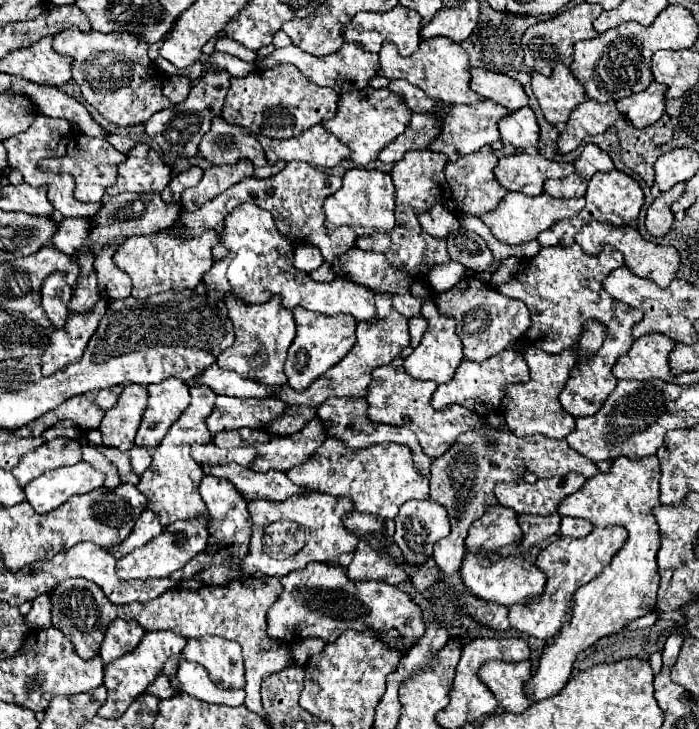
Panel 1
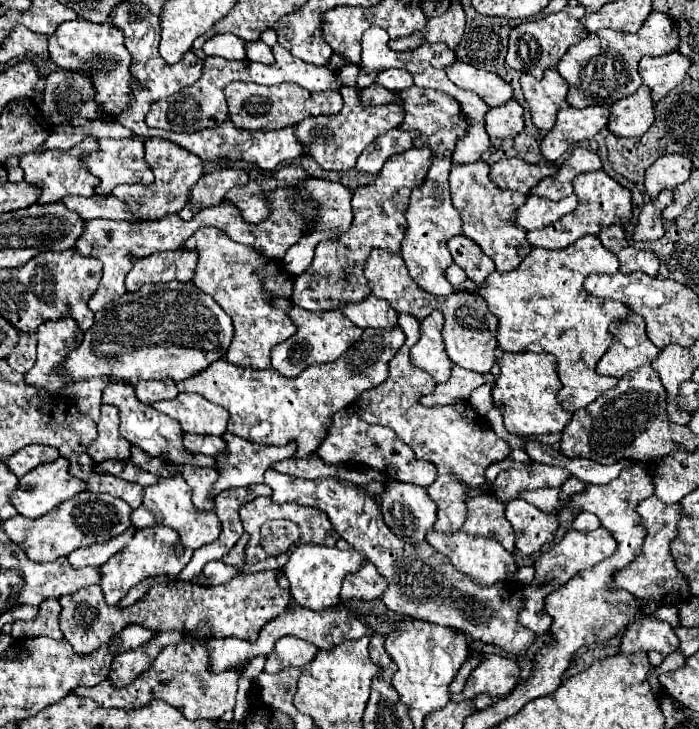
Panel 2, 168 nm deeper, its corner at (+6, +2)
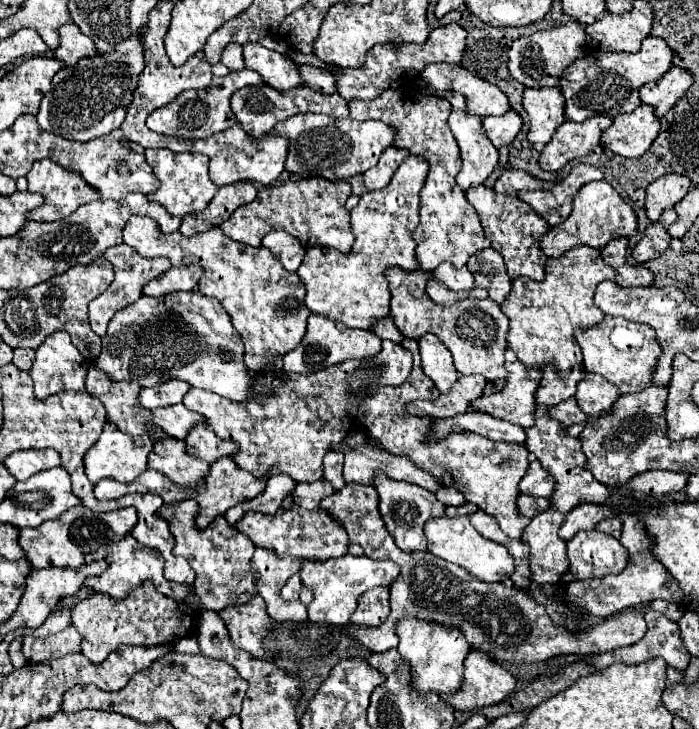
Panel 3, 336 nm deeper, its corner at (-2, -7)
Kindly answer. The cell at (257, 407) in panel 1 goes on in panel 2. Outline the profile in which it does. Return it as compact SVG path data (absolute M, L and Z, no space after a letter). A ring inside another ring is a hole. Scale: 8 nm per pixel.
M178 394L172 400L160 400L152 406L178 420L184 432L222 436L228 426L228 412L200 394Z

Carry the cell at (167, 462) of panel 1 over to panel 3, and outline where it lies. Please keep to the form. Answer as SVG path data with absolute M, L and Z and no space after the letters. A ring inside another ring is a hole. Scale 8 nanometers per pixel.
M184 499L174 505L162 505L160 517L168 521L170 531L176 537L174 555L184 557L196 573L194 593L204 609L220 611L232 603L246 603L256 593L254 587L256 573L250 569L250 559L256 547L246 535L232 529L222 515L216 517L212 525L208 525L206 529L198 529L196 525L198 503L194 499Z

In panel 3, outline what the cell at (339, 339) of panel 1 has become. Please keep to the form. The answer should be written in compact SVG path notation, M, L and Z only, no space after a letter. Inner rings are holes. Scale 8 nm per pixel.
M310 315L308 317L308 331L306 331L304 339L300 341L300 345L296 349L292 349L290 353L284 355L284 371L288 375L290 373L308 375L308 373L320 371L322 367L338 365L346 359L362 359L362 357L376 355L376 351L380 351L380 339L372 331L348 329L348 327L344 327L344 323L328 321L320 315Z

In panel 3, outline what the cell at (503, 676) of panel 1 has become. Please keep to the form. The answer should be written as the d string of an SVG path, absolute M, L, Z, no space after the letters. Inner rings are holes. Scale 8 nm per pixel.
M472 649L464 661L464 683L460 691L442 695L442 699L456 711L472 711L502 703L516 691L516 677L496 661L488 659L484 651Z

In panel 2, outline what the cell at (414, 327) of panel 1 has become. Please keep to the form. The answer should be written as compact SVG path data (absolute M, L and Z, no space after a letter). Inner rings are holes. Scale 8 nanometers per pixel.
M399 314L397 323L406 340L396 358L390 360L390 376L380 386L360 394L358 402L352 404L352 410L368 424L392 428L398 438L412 448L414 456L418 460L432 462L438 474L452 474L468 488L482 488L486 484L484 470L494 462L502 462L510 454L510 446L506 440L496 436L486 418L482 418L470 405L459 409L453 405L425 407L418 404L418 398L432 392L434 384L428 372L422 372L410 362L410 348L420 338L418 322L412 315Z

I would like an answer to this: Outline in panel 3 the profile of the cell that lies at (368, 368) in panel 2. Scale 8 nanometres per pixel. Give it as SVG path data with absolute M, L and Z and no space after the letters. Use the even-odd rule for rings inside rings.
M382 341L382 349L374 357L350 359L312 375L250 371L254 393L240 403L212 391L190 389L184 405L204 415L218 437L232 439L238 445L234 461L244 471L256 477L286 471L296 481L318 481L322 479L322 457L350 433L360 403L380 387L402 385L410 369L412 355L398 343Z

